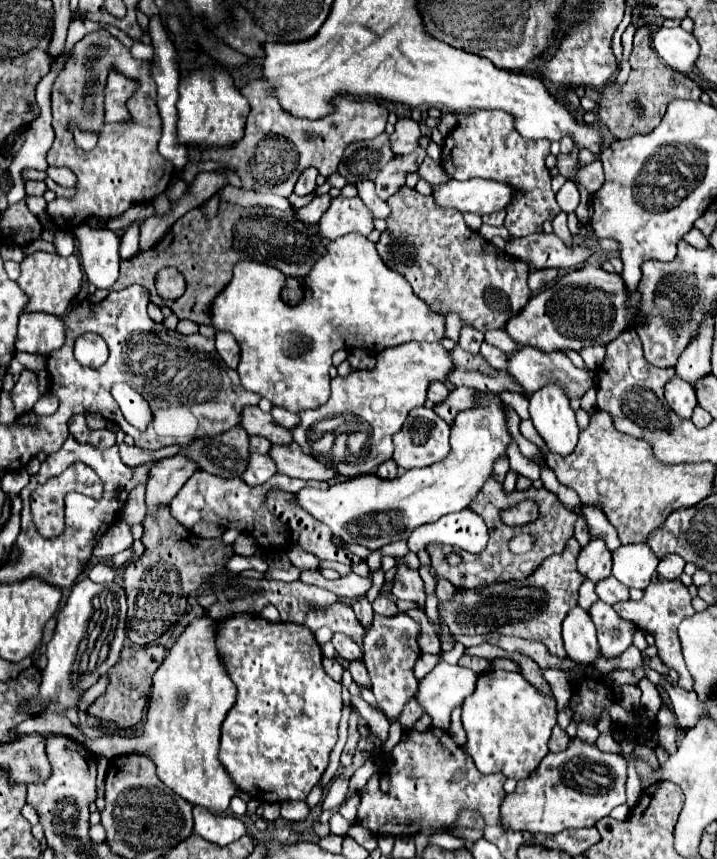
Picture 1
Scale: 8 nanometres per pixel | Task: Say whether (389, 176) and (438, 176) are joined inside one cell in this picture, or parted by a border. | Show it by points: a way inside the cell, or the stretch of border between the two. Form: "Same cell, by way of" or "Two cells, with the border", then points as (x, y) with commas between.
Two cells, with the border (416, 172), (417, 168), (423, 163), (423, 160), (425, 159), (426, 155)

